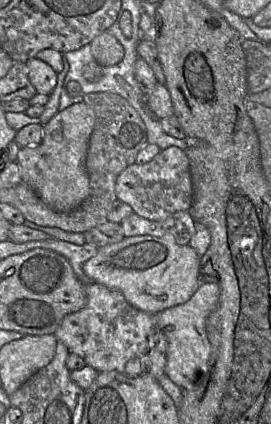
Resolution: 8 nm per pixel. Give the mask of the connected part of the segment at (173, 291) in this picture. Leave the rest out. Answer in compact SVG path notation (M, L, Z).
M171 235L125 237L122 241L99 248L83 271L92 281L117 290L133 307L157 315L187 302L199 286L200 257L188 245L180 246Z

